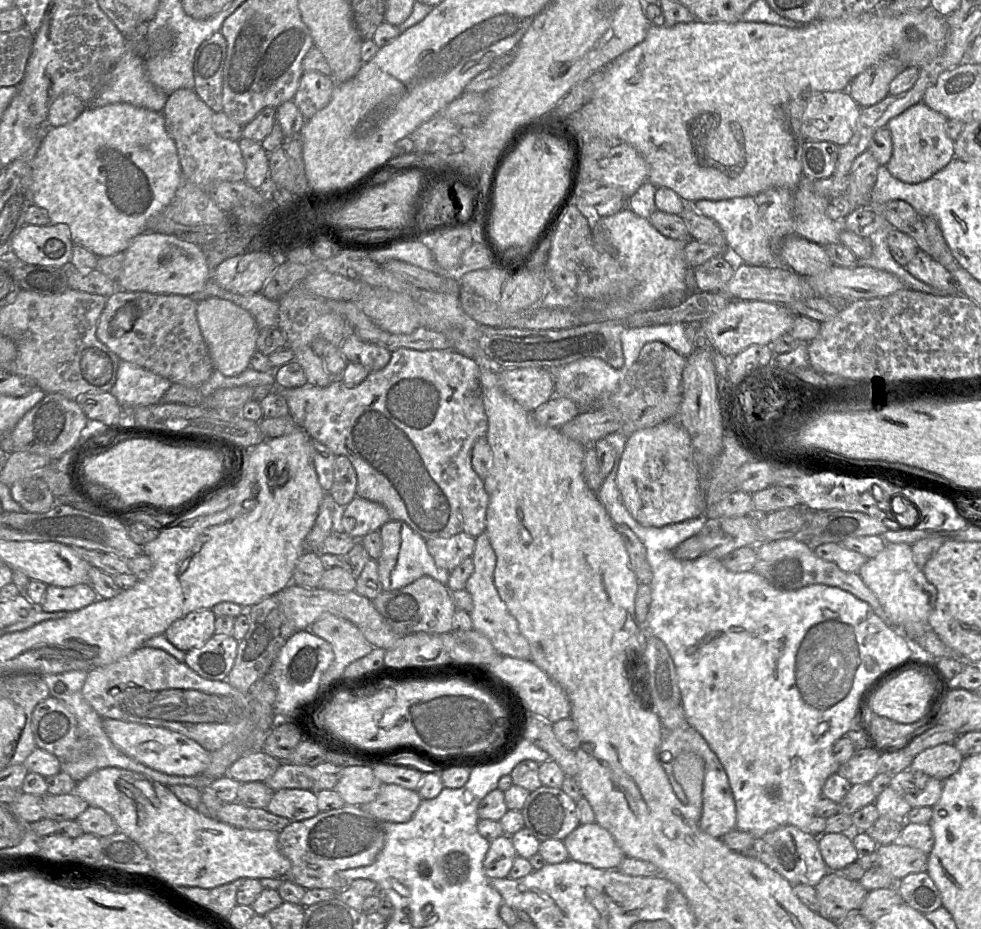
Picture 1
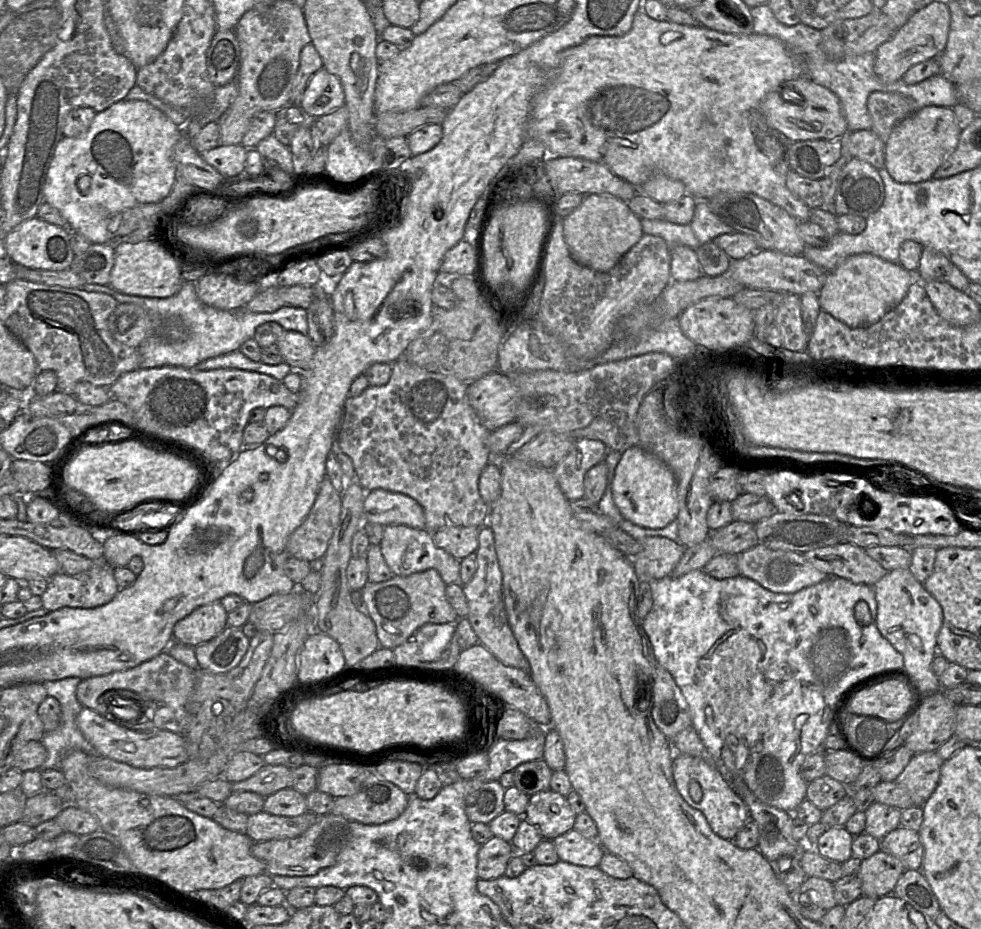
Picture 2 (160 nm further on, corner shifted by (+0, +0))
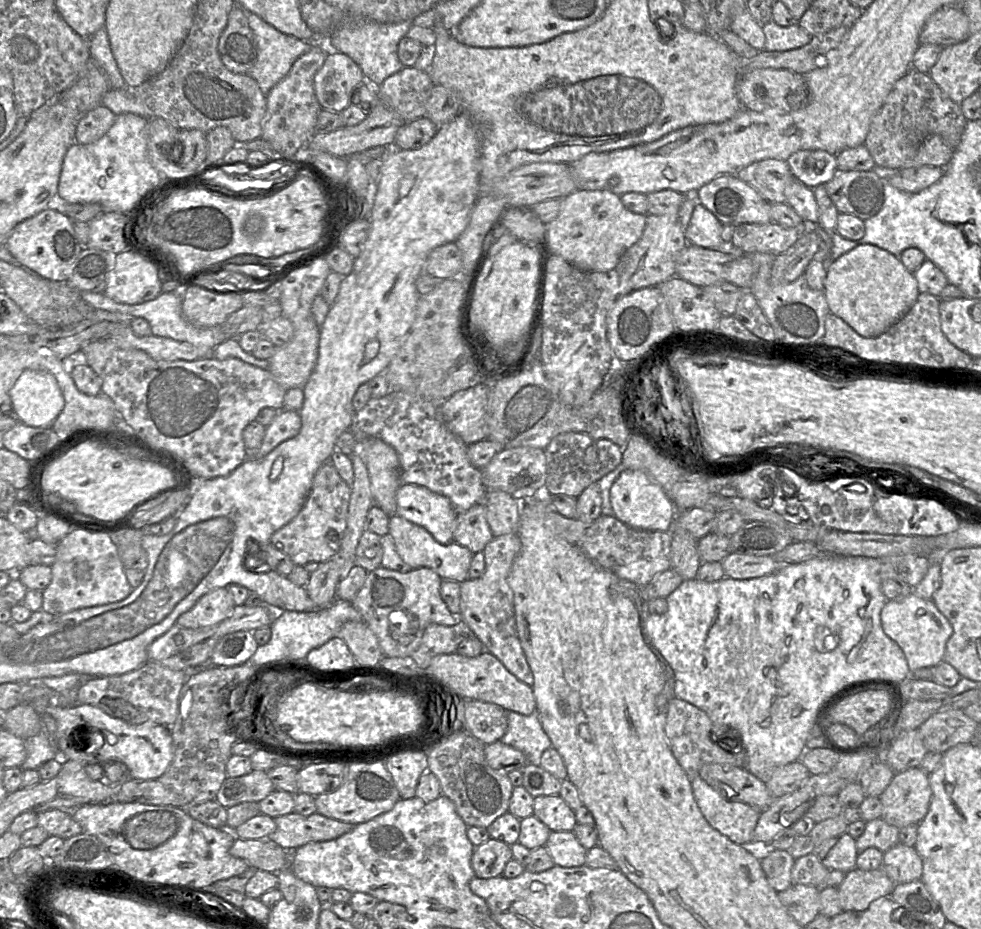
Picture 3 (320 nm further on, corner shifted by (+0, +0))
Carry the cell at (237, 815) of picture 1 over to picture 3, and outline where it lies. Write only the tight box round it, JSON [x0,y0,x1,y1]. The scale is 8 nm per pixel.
[267,813,354,851]

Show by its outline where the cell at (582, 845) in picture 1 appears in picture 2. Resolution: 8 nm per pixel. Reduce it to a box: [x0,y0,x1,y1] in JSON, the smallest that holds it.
[552,829,606,867]

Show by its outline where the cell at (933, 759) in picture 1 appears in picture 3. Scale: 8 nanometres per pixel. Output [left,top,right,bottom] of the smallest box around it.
[879,767,931,829]

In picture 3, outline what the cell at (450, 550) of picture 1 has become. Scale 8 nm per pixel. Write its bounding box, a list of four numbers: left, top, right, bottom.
[453,503,494,554]

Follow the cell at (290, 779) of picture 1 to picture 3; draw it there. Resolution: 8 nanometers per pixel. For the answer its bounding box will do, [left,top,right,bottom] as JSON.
[215,770,275,808]

